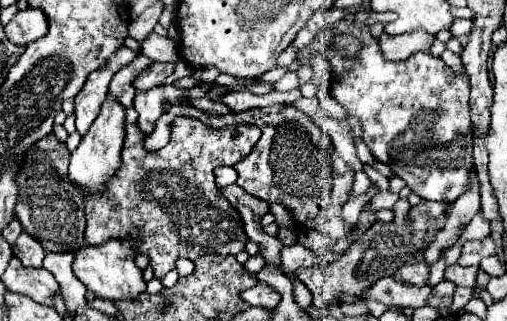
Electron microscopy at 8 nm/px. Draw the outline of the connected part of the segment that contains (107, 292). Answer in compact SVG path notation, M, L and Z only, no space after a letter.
M107 240L97 246L85 246L77 250L73 260L75 276L97 296L103 300L133 300L141 292L145 292L145 280L141 270L135 264L135 248L133 240Z

